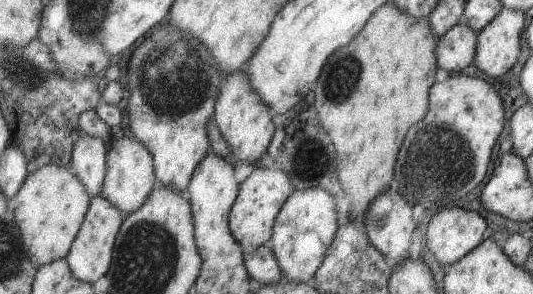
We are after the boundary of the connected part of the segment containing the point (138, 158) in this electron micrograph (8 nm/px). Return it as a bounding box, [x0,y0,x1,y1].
[100,134,156,216]

